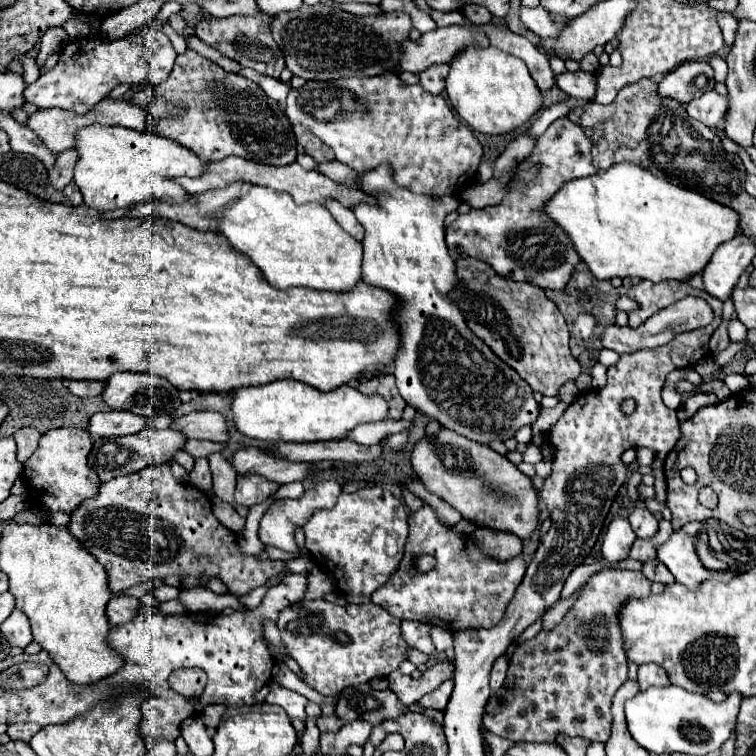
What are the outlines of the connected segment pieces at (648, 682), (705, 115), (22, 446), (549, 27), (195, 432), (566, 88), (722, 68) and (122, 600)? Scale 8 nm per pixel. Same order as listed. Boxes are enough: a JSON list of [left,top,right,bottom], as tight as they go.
[[639,664,669,690],[687,90,727,128],[15,428,41,464],[519,6,569,38],[171,410,229,442],[555,70,597,100],[710,56,728,83],[107,596,141,626]]

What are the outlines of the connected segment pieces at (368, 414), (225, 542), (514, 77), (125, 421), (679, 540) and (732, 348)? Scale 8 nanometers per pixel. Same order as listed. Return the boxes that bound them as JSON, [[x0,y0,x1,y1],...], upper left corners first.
[[231,380,387,442],[69,466,285,596],[447,46,543,136],[89,412,149,436],[657,530,711,590],[714,342,747,368]]

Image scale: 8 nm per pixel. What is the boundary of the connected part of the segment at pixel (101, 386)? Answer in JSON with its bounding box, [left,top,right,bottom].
[69,380,105,398]

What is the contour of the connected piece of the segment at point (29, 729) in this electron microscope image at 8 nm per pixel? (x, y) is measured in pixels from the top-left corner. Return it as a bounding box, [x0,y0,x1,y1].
[7,724,41,742]

